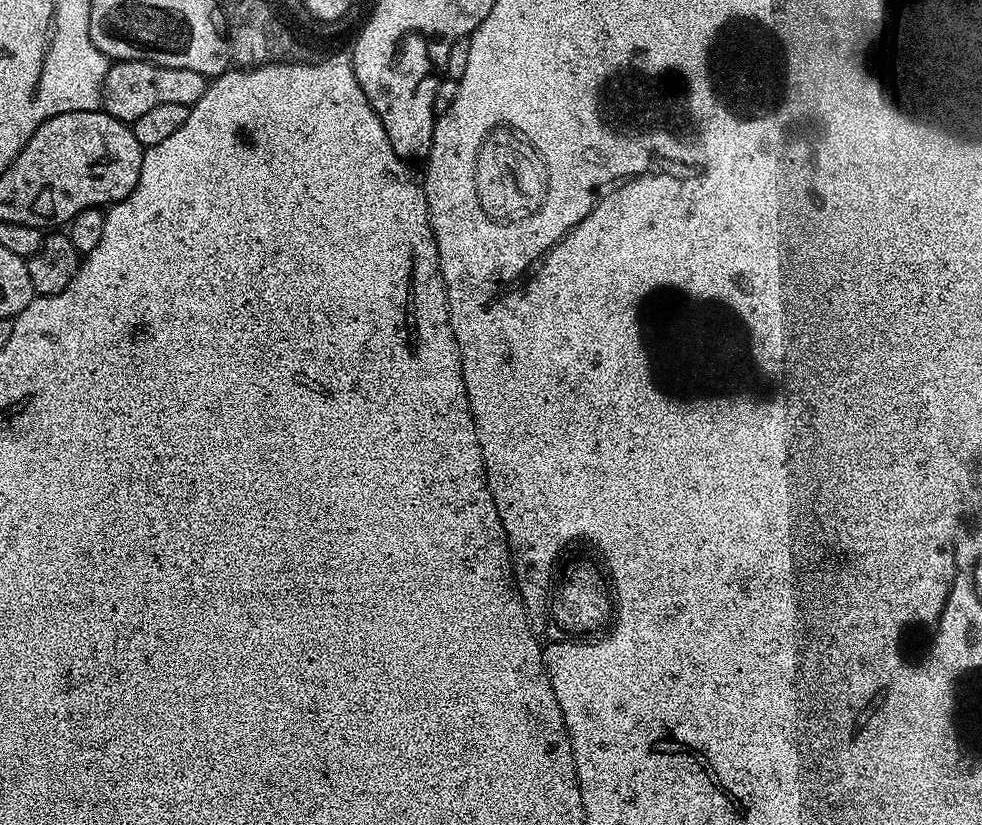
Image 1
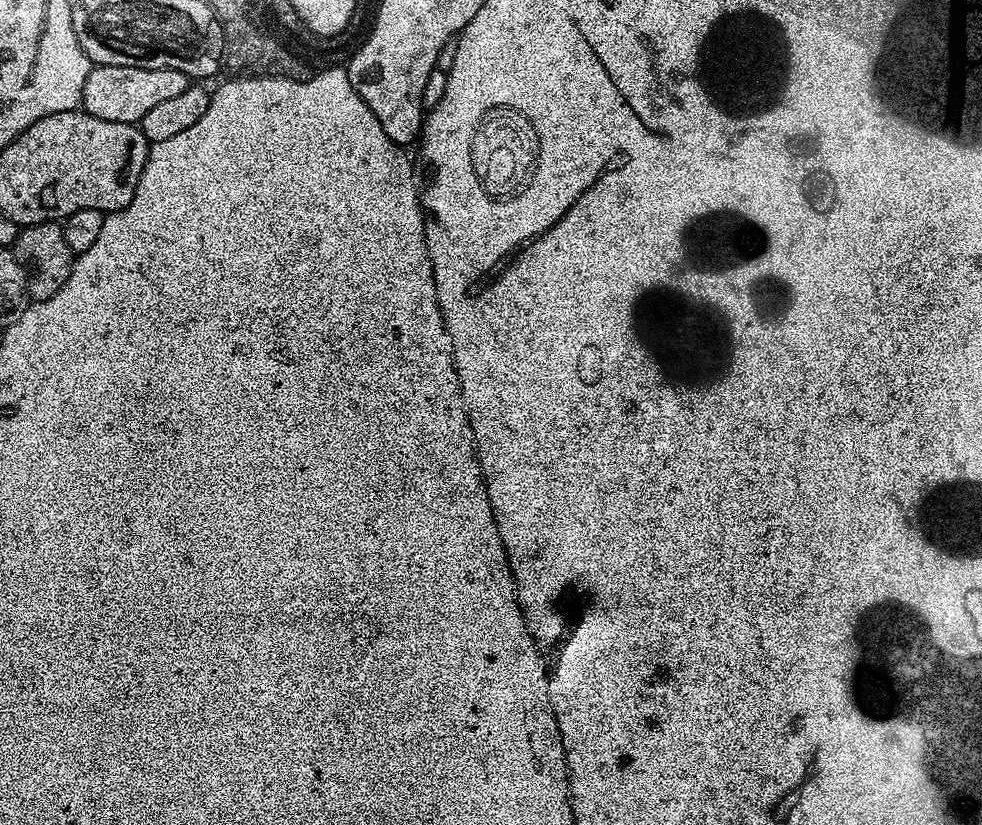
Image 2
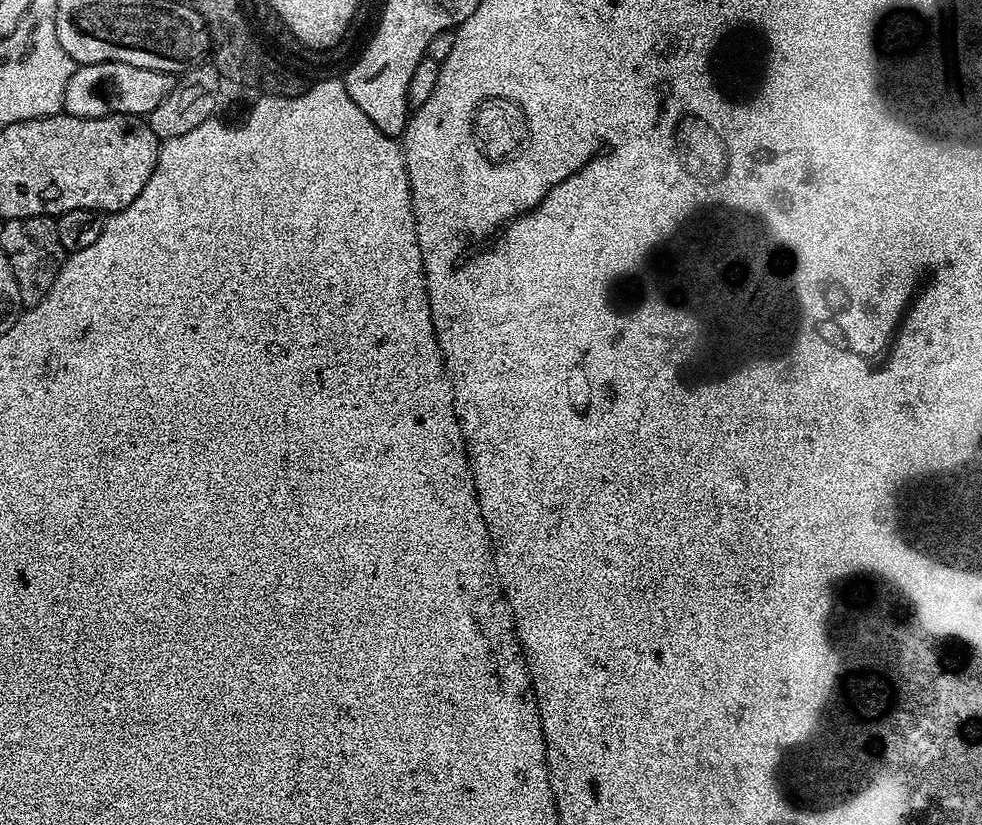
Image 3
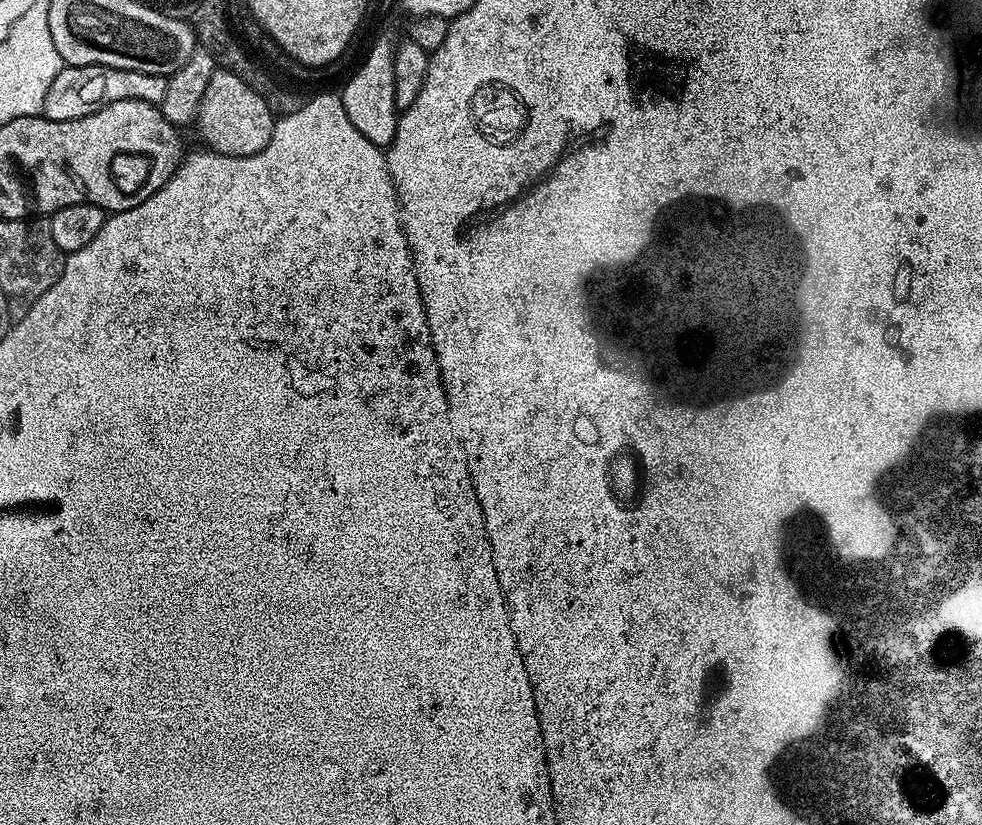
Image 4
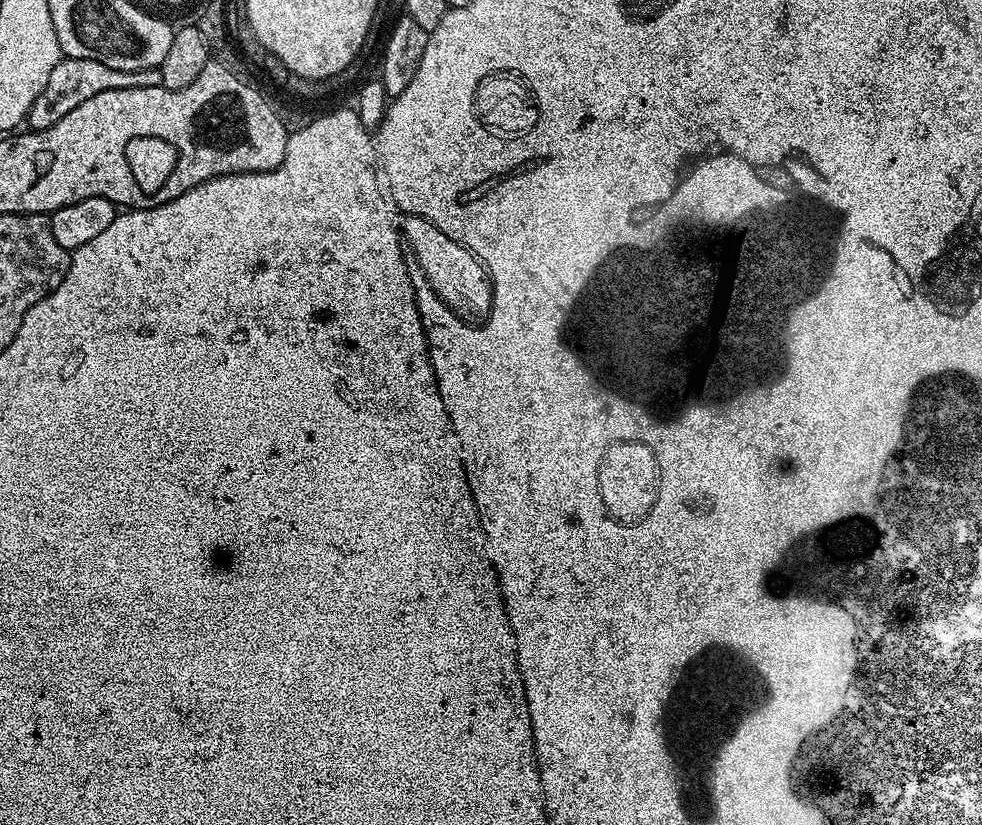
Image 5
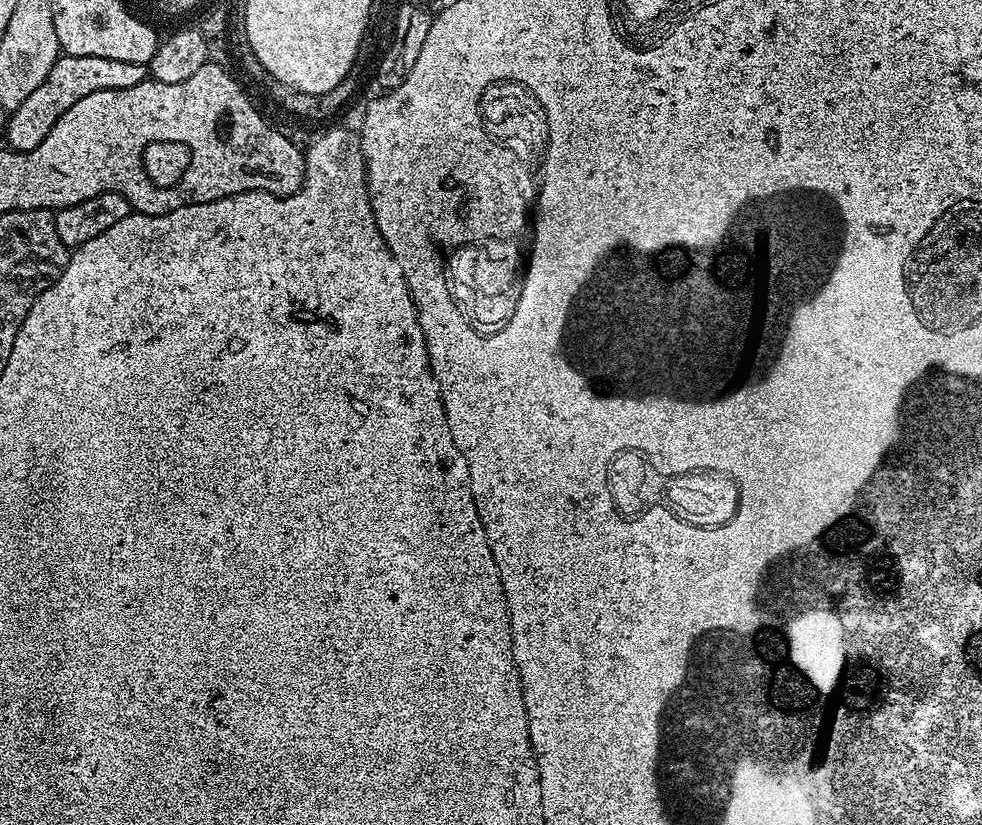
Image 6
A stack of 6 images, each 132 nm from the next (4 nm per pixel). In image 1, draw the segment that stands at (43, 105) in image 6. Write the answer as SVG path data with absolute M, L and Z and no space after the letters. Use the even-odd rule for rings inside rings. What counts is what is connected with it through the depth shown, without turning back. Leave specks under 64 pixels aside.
M117 60L108 65L102 93L102 108L114 118L131 122L142 118L142 114L147 114L149 110L155 110L158 106L191 108L198 102L198 98L202 98L208 86L209 81L202 74L198 74L198 70L182 70L137 60Z

